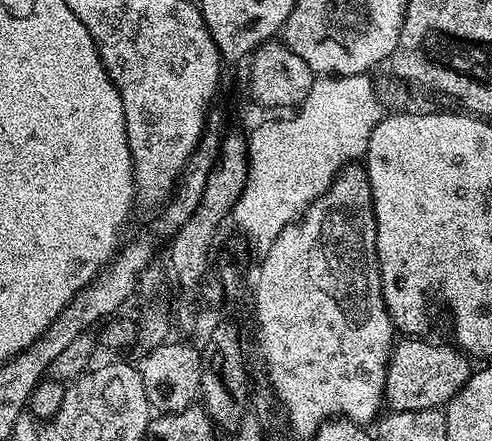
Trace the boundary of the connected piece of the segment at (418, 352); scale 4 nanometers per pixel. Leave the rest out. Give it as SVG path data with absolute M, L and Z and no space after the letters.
M408 336L399 339L392 349L384 394L387 407L395 412L439 409L456 396L473 374L474 366L466 352L452 344L422 341L419 337Z

